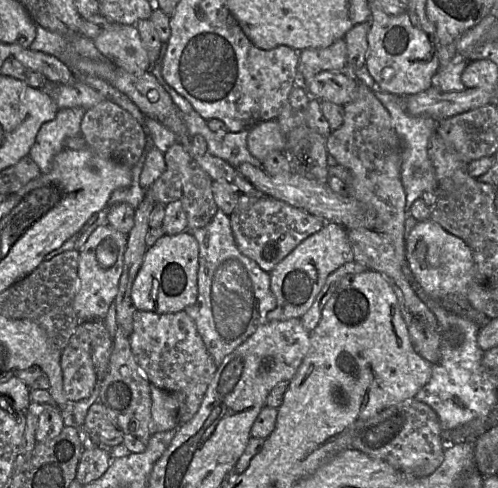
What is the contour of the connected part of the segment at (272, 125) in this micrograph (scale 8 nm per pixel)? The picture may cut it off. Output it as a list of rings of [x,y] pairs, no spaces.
[[[276,120],[264,121],[249,129],[247,148],[260,162],[272,151],[284,152],[286,137]]]

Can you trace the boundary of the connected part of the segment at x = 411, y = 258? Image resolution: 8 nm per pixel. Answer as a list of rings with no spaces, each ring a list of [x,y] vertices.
[[[430,219],[417,223],[406,238],[406,259],[414,280],[429,297],[435,300],[451,295],[466,297],[475,270],[472,251],[438,223]]]

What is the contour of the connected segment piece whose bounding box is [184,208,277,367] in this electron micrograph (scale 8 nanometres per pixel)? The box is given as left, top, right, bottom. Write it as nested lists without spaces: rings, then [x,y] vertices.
[[[218,208],[217,213],[215,214],[214,218],[211,220],[211,222],[203,227],[193,230],[186,230],[191,231],[191,234],[195,237],[195,239],[198,242],[199,246],[199,255],[198,255],[198,262],[199,262],[199,268],[198,268],[198,275],[197,275],[197,282],[198,282],[198,296],[197,300],[193,305],[187,306],[184,311],[191,317],[191,319],[195,322],[197,330],[199,335],[201,336],[205,347],[208,351],[208,353],[213,358],[216,366],[218,367],[223,359],[230,354],[232,351],[234,351],[239,345],[241,345],[249,336],[251,336],[256,329],[267,323],[267,313],[273,309],[275,309],[277,305],[277,301],[275,296],[273,295],[271,288],[270,288],[270,273],[264,271],[255,261],[248,258],[244,254],[242,254],[235,242],[234,235],[231,228],[231,222],[230,217],[226,215],[222,210]]]

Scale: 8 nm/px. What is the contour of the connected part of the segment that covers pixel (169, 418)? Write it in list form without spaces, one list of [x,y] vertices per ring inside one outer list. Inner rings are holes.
[[[150,383],[152,399],[151,416],[154,433],[177,429],[180,425],[178,419],[178,401],[174,394],[162,390]]]

